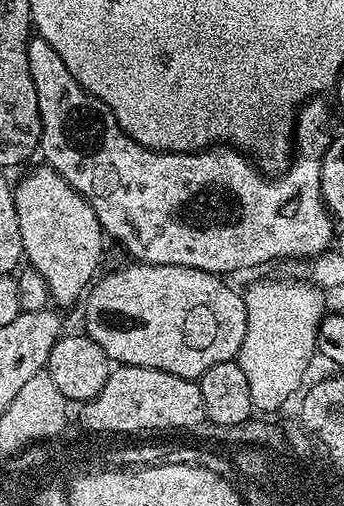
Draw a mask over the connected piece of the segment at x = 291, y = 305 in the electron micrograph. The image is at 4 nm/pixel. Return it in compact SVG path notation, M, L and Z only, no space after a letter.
M256 282L248 291L243 291L246 340L242 340L238 361L242 372L246 372L246 380L250 384L250 400L257 411L276 410L296 389L299 391L300 381L308 370L308 361L311 360L312 354L314 358L317 353L316 337L326 307L320 299L321 291L315 285L305 282Z

